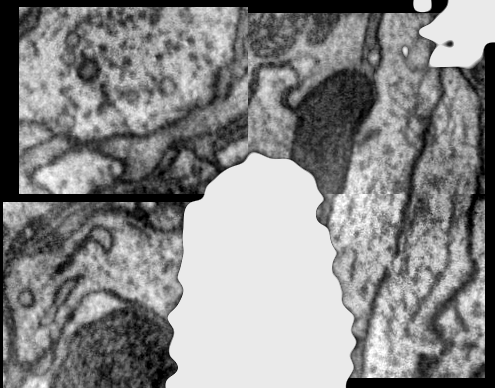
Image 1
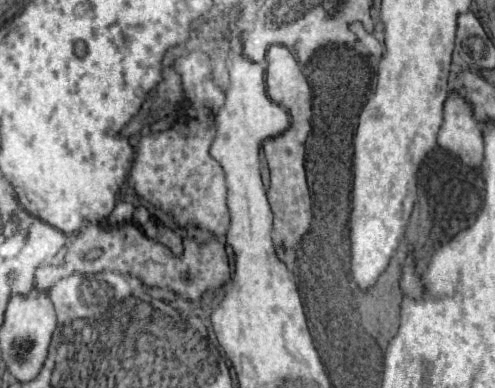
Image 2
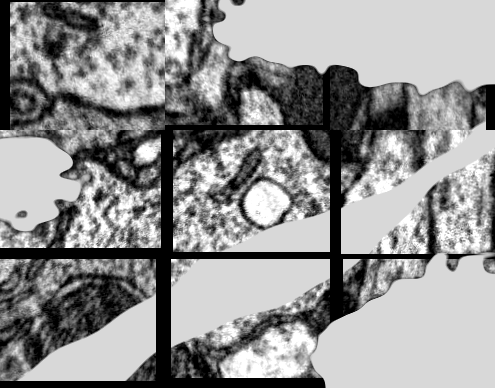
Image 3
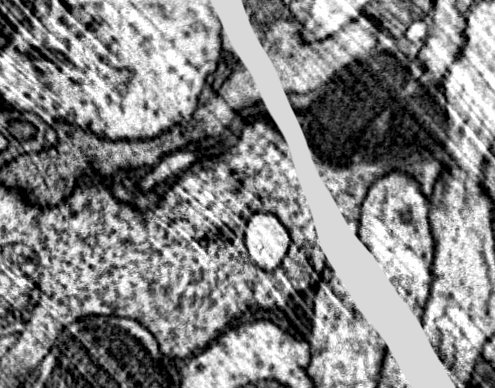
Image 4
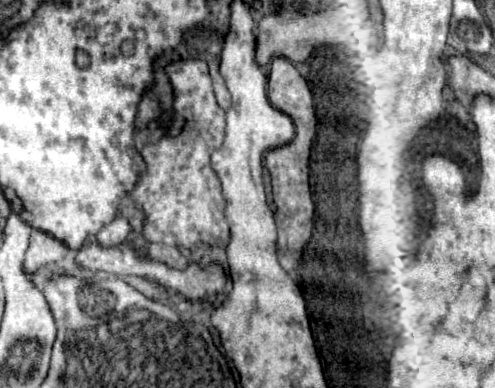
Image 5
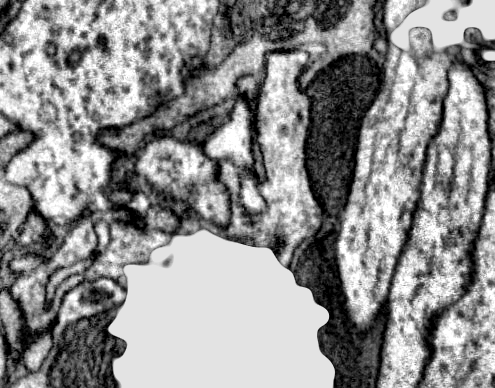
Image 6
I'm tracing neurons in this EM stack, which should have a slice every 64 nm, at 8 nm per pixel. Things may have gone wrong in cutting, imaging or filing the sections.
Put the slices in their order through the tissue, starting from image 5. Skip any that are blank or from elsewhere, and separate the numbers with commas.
5, 2, 6, 1, 3, 4

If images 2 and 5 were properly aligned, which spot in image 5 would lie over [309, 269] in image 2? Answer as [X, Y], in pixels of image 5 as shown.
[311, 279]

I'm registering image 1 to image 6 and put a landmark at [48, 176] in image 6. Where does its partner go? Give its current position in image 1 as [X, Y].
[66, 183]

